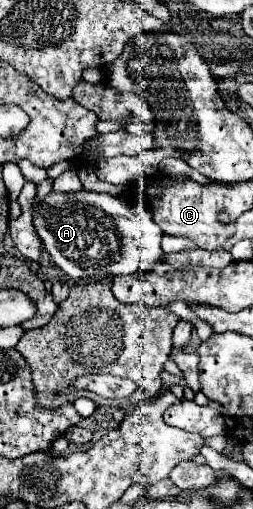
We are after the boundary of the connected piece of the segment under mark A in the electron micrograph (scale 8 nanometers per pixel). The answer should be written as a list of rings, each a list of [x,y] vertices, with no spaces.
[[[50,192],[42,204],[34,206],[34,226],[56,266],[74,280],[138,274],[138,270],[152,270],[164,258],[160,248],[164,234],[158,232],[152,216],[142,206],[110,194]]]

